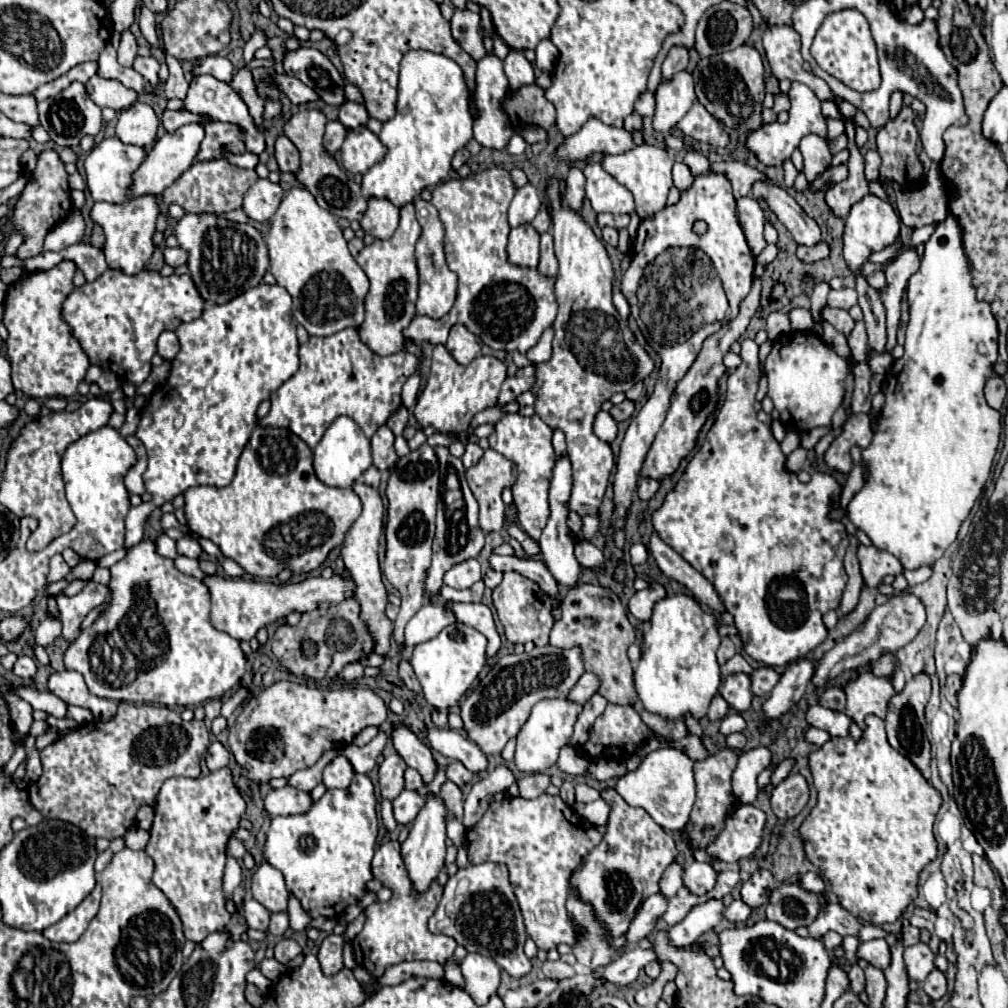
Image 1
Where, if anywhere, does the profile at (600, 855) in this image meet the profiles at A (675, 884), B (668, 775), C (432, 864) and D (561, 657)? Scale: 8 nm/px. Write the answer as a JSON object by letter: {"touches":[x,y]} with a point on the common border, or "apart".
{"A":{"touches":[663,872]},"B":{"touches":[640,808]},"C":"apart","D":"apart"}

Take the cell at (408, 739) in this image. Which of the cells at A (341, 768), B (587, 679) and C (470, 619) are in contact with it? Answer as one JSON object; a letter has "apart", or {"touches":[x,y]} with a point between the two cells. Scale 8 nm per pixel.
{"A":"apart","B":"apart","C":"apart"}

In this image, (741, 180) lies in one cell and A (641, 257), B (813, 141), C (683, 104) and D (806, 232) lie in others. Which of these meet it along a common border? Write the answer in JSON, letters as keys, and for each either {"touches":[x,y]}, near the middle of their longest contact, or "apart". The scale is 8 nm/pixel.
{"A":{"touches":[729,181]},"B":"apart","C":"apart","D":{"touches":[751,186]}}

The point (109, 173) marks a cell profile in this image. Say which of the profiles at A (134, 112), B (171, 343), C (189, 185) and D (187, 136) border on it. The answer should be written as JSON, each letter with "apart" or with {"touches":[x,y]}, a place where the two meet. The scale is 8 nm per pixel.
{"A":{"touches":[128,144]},"B":"apart","C":"apart","D":{"touches":[132,176]}}

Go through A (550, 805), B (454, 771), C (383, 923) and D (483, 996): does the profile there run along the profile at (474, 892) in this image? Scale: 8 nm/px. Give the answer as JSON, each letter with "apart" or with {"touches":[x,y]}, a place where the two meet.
{"A":{"touches":[512,889]},"B":"apart","C":{"touches":[440,932]},"D":{"touches":[489,957]}}

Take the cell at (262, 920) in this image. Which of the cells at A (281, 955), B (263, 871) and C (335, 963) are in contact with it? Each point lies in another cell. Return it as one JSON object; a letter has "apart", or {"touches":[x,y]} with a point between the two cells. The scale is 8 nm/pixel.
{"A":"apart","B":{"touches":[260,902]},"C":"apart"}

